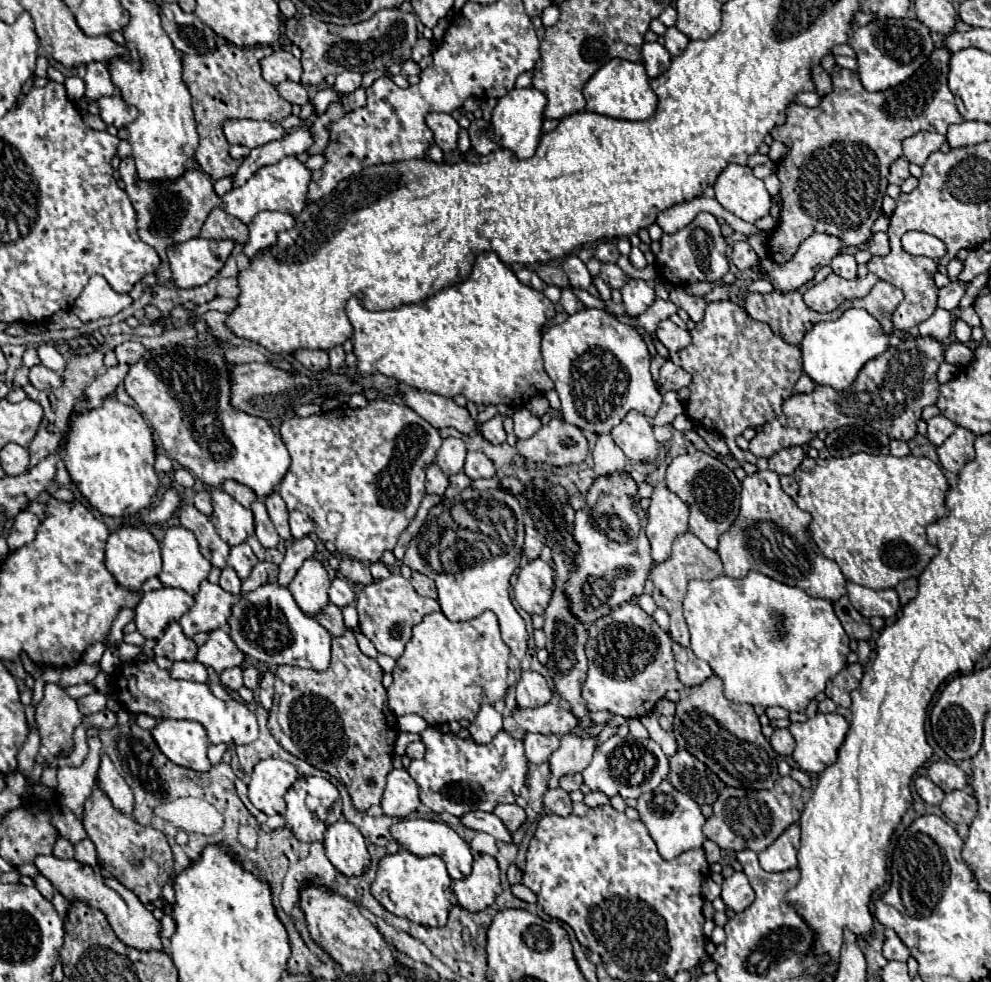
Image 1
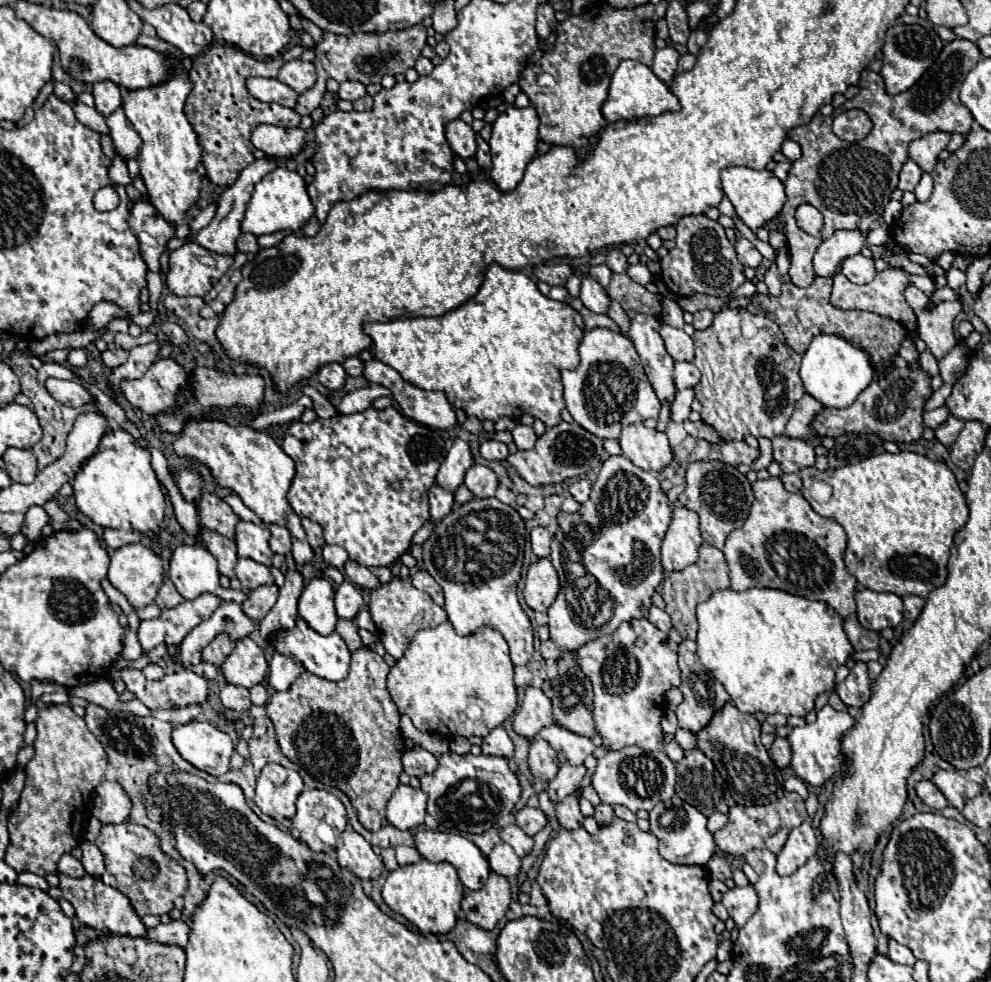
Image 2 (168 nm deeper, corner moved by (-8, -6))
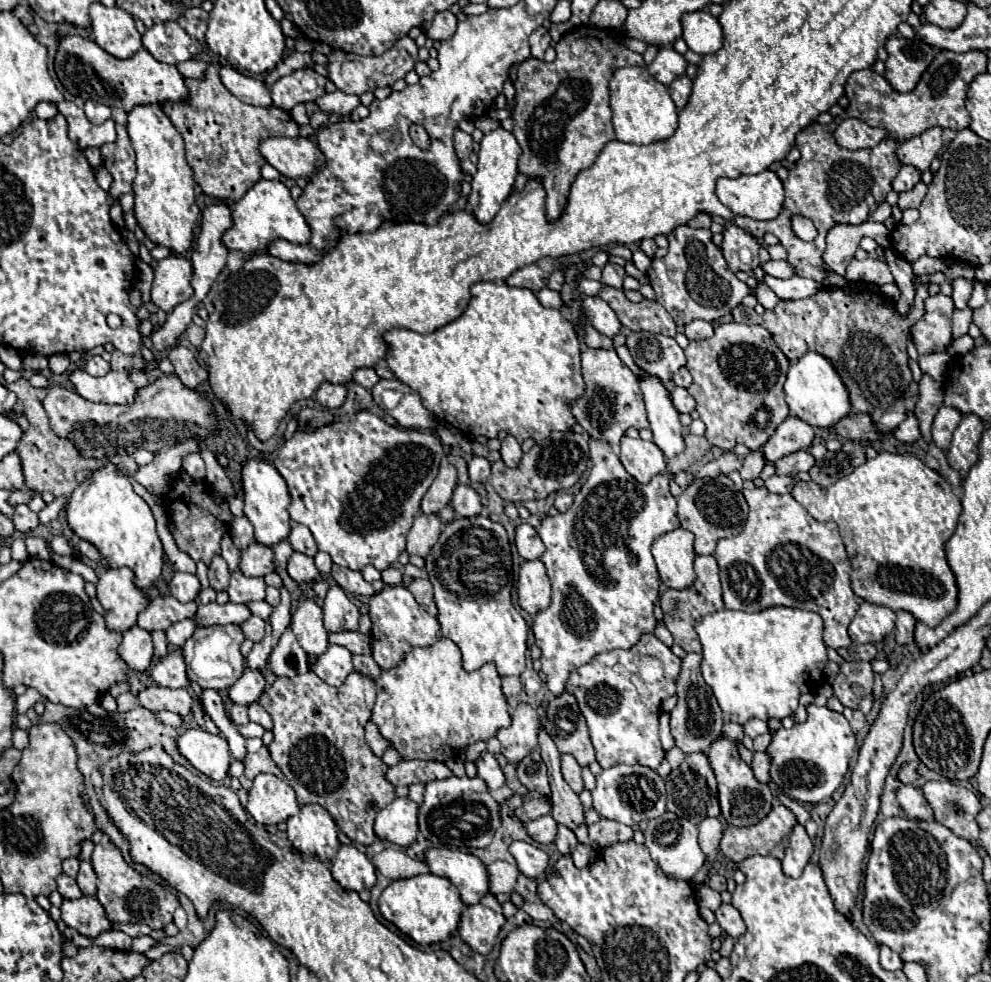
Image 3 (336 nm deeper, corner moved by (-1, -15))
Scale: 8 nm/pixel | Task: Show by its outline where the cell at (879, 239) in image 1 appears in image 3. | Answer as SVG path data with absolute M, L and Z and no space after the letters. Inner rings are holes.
M923 256L923 258L913 262L913 272L915 274L935 274L935 272L945 272L945 270L947 270L947 264L941 258Z

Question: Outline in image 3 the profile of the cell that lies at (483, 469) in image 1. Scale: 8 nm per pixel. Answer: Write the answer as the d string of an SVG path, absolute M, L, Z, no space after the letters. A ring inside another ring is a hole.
M457 486L451 498L451 506L455 510L455 514L463 516L463 518L473 518L479 516L483 504L481 504L481 496L471 488L471 486Z

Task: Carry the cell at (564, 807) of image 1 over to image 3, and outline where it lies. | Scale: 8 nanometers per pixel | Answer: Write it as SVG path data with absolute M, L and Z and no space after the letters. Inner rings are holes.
M559 826L559 832L557 832L557 840L555 840L555 846L561 854L571 854L577 846L577 838L573 834L573 830L565 828L565 826Z

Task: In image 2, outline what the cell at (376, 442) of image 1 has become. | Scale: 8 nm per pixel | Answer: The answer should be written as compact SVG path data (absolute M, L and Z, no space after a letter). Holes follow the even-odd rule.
M388 407L384 411L376 411L376 409L366 409L362 413L354 413L354 415L334 415L330 419L316 419L314 423L302 423L302 421L294 421L286 435L284 435L284 443L282 449L292 457L292 461L296 463L296 477L292 481L292 487L288 491L288 503L290 507L296 511L296 515L300 517L308 517L312 521L316 521L322 529L324 529L324 539L328 545L340 545L348 551L350 559L364 565L364 567L382 567L382 565L392 565L402 553L406 553L410 549L412 537L414 533L428 521L430 517L430 507L428 507L428 491L436 481L436 473L446 457L446 447L444 447L444 439L436 429L430 429L426 425L420 425L412 419L408 419L406 415L402 415L398 409Z

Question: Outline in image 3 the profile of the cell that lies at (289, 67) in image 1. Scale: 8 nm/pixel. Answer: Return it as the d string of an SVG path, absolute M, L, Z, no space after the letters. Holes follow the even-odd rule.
M297 70L285 78L279 78L273 88L271 88L271 98L273 98L273 106L281 108L281 110L291 110L295 104L299 102L315 102L319 96L325 94L325 78L319 76L313 70ZM303 76L313 76L317 82L315 90L305 90L301 80Z

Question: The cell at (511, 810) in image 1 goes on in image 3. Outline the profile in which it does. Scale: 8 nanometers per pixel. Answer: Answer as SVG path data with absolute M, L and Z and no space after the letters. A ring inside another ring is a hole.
M545 814L545 816L541 816L541 818L537 818L537 820L531 820L529 824L525 824L525 830L529 832L529 836L531 836L535 842L547 846L547 844L553 844L553 842L555 842L557 822L553 820L551 814Z

